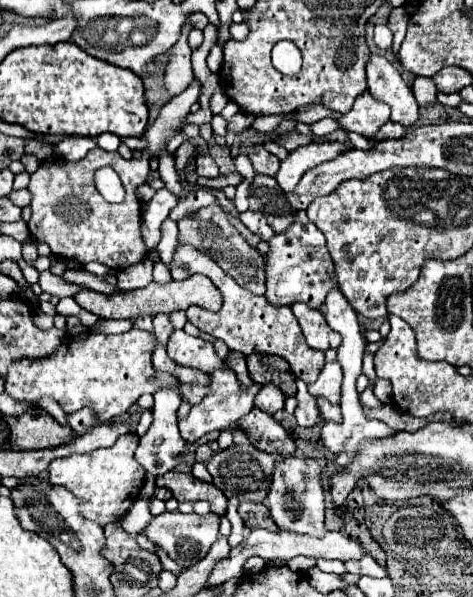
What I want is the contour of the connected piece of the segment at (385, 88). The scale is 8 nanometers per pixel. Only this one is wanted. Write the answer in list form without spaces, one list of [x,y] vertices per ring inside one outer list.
[[[372,55],[366,67],[370,93],[388,103],[392,109],[392,121],[404,127],[412,127],[418,121],[418,103],[412,89],[402,81],[400,71],[380,55]]]

